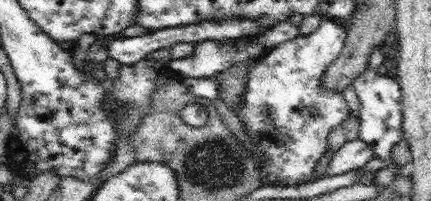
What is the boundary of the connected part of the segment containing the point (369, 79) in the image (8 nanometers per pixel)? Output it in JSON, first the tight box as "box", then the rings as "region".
{"box":[351,46,402,169],"region":[[[376,46],[372,51],[368,68],[362,71],[351,84],[356,90],[360,100],[359,110],[359,138],[370,145],[374,150],[376,159],[386,162],[386,169],[392,169],[395,164],[392,161],[391,151],[396,143],[402,141],[402,93],[399,83],[389,78],[383,72],[383,62],[386,59],[384,46]]]}

